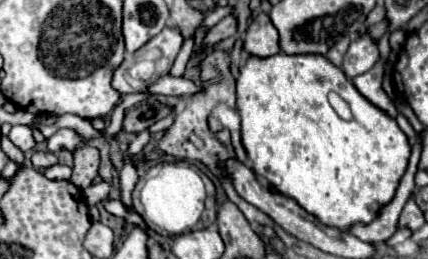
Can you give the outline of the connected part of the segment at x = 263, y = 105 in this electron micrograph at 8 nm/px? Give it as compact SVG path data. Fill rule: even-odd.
M277 53L265 59L249 57L237 79L237 109L241 115L241 143L251 159L251 169L281 195L295 199L309 215L327 227L347 233L349 227L357 223L371 223L381 207L391 203L403 173L407 171L411 145L397 121L367 101L351 79L323 55ZM329 91L339 93L349 103L353 121L337 117L327 101Z

